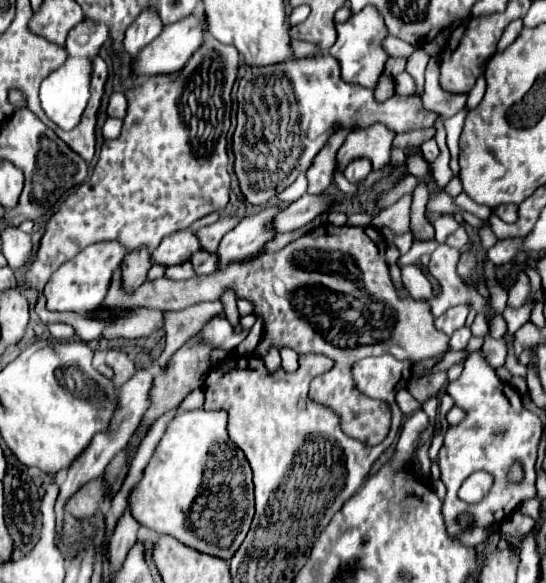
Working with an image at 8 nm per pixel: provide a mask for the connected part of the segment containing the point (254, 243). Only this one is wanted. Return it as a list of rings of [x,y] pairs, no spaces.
[[[280,205],[266,207],[256,215],[244,217],[232,231],[228,231],[218,247],[220,267],[226,267],[226,263],[232,259],[240,259],[248,253],[258,251],[268,241],[272,241],[276,237],[276,231],[270,229],[268,223],[274,219],[274,215],[278,215],[278,209]]]

